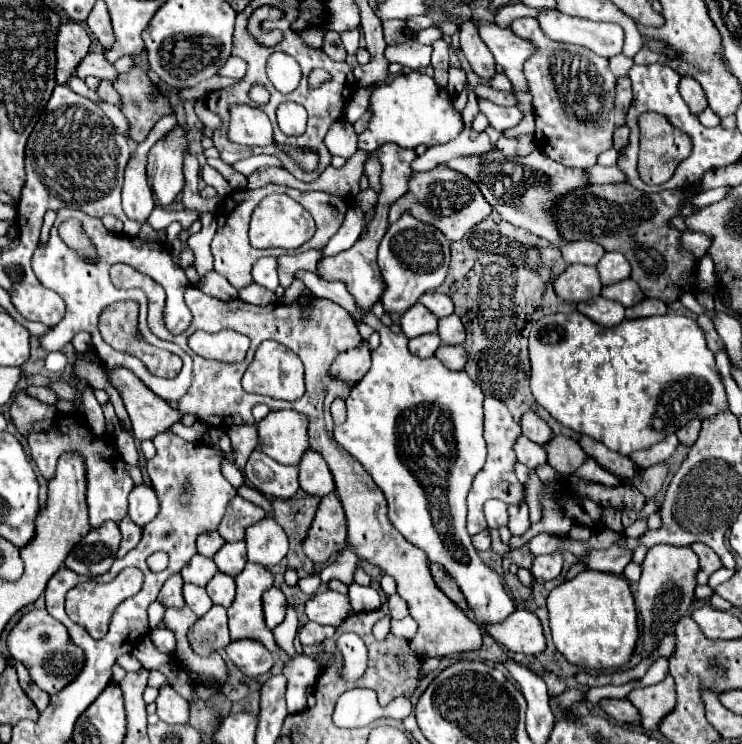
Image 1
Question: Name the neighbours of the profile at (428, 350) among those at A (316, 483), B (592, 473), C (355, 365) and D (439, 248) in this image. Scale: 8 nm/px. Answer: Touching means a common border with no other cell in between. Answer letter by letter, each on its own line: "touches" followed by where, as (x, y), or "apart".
A: apart
B: apart
C: apart
D: apart

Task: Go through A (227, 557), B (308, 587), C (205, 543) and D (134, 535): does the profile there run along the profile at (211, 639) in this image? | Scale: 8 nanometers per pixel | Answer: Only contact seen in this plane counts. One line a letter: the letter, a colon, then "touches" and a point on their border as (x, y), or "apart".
A: apart
B: apart
C: apart
D: apart

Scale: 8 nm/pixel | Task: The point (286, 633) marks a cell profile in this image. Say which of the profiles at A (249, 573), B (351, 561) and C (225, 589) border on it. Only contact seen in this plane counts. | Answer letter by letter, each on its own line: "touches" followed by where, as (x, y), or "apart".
A: touches (277, 644)
B: apart
C: apart

